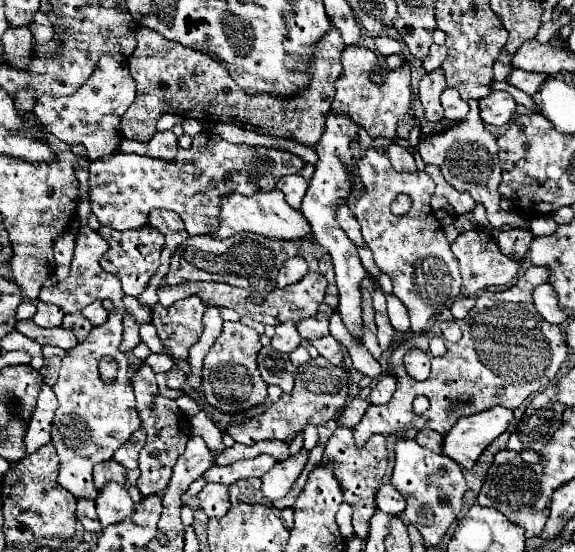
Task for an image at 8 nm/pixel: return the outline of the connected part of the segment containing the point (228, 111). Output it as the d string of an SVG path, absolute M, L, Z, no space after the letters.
M331 26L329 34L317 42L315 56L311 60L311 86L299 96L279 100L277 96L269 94L243 94L229 76L227 68L217 60L177 42L169 42L153 30L139 28L137 48L127 60L129 72L137 84L137 96L121 118L121 136L137 142L147 142L157 132L155 124L163 114L177 114L181 118L195 118L203 124L225 122L271 138L285 138L295 140L303 146L315 146L323 134L325 114L331 108L335 96L335 80L341 74L343 48L345 44L339 32L335 30L335 26Z

